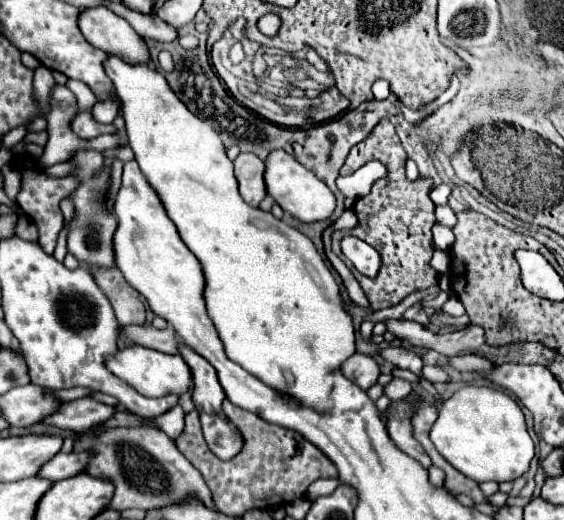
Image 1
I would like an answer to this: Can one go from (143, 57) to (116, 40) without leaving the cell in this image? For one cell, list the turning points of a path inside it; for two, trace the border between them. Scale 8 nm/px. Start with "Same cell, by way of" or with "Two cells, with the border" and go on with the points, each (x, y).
Same cell, by way of (128, 44)

